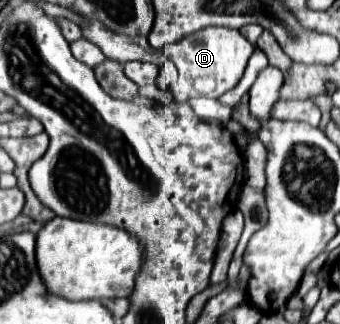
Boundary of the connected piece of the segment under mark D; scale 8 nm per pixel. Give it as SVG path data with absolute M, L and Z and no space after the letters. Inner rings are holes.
M205 27L203 31L195 31L193 35L167 45L163 49L163 55L175 63L179 73L179 89L175 89L175 101L185 101L189 97L219 99L241 81L251 53L253 45L237 29L227 27Z

